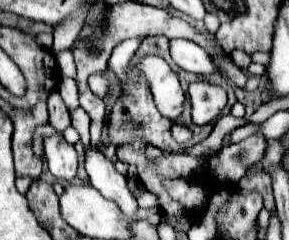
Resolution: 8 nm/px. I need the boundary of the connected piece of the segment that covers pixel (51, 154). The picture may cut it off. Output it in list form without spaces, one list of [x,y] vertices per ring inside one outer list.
[[[61,133],[45,139],[45,157],[49,163],[49,171],[57,179],[71,181],[77,177],[77,151],[63,139]]]

